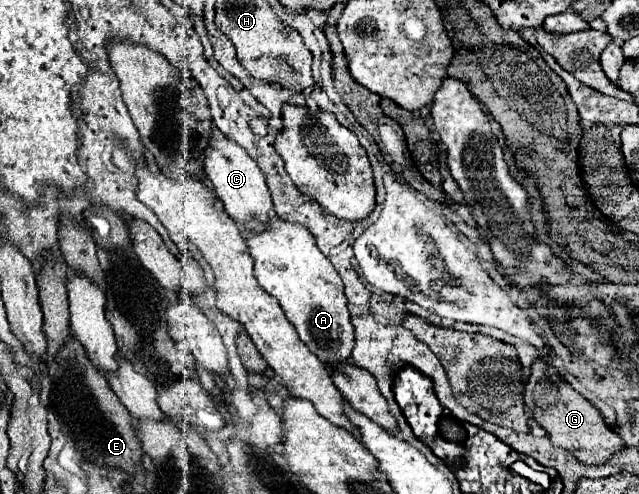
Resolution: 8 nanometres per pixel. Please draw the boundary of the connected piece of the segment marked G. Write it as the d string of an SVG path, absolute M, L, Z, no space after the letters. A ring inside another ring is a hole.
M537 358L531 366L531 376L525 386L525 406L529 408L531 416L547 430L553 446L569 450L585 464L603 464L623 446L621 438L603 422L599 410L579 392L575 392L571 384L567 384L543 358Z

